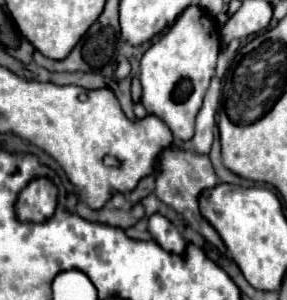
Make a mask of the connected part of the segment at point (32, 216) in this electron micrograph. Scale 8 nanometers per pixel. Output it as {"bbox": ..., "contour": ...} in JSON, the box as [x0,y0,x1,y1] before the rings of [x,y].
{"bbox":[17,178,57,222],"contour":[[[47,178],[31,180],[19,194],[17,216],[25,222],[45,222],[55,214],[57,186]]]}

